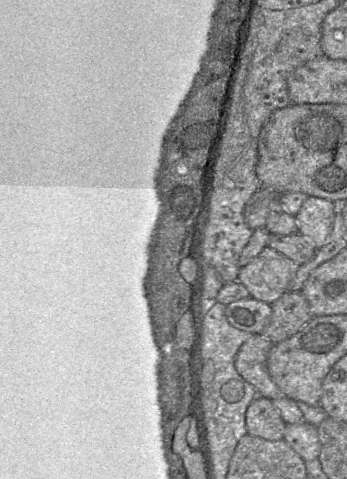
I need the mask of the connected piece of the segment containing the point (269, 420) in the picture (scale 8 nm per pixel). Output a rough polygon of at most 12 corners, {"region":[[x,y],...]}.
{"region":[[257,396],[247,434],[282,440],[286,423],[273,400]]}

